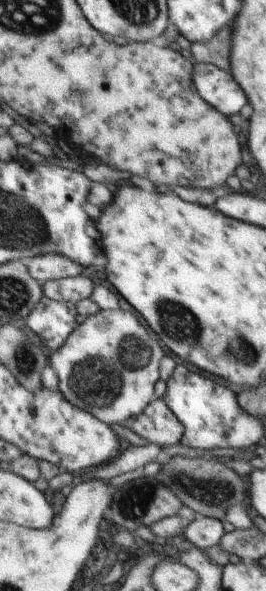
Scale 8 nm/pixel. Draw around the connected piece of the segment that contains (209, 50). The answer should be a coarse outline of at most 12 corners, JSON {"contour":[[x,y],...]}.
{"contour":[[231,26],[211,41],[191,43],[188,56],[231,70]]}

